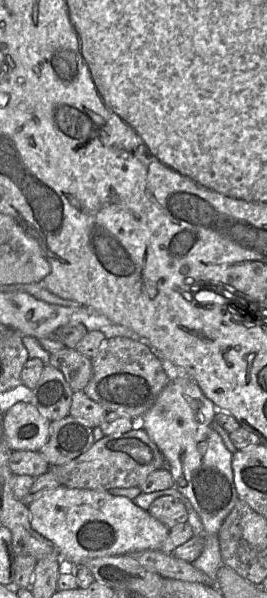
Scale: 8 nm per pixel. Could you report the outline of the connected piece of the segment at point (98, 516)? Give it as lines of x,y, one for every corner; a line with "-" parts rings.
59,486
51,491
46,492
41,497
33,501
28,506
28,510
30,513
31,528
52,543
57,553
59,554
60,558
62,559
63,568
71,565
82,566
81,564
87,560
102,556
131,554
133,552
143,550
161,550
169,535
170,530
163,523
152,517
147,510
144,510
139,506
135,505
127,497
113,496
110,493
108,493
107,490
75,489
75,488
68,488
65,486

